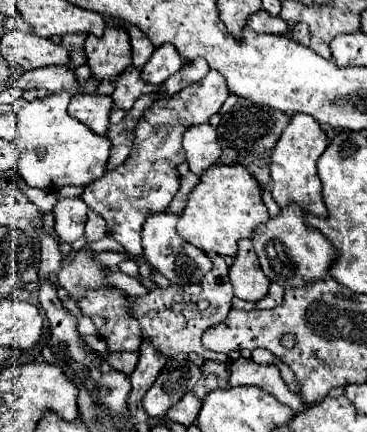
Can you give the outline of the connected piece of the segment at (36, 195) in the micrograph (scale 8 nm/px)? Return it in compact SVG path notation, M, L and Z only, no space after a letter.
M19 177L19 188L35 205L39 205L39 209L43 211L53 211L53 207L57 205L57 195L53 189L35 189L35 187L27 187L27 184Z

